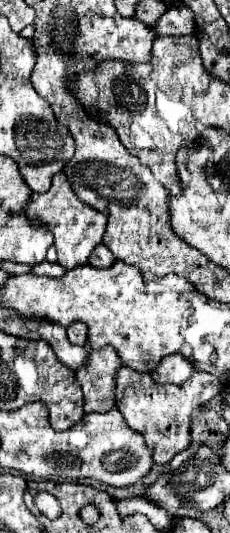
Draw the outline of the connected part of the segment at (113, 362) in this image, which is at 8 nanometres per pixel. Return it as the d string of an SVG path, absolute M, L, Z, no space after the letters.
M112 347L90 351L86 365L76 371L76 381L80 381L86 399L86 413L106 413L114 407L114 375L120 365L122 363Z

